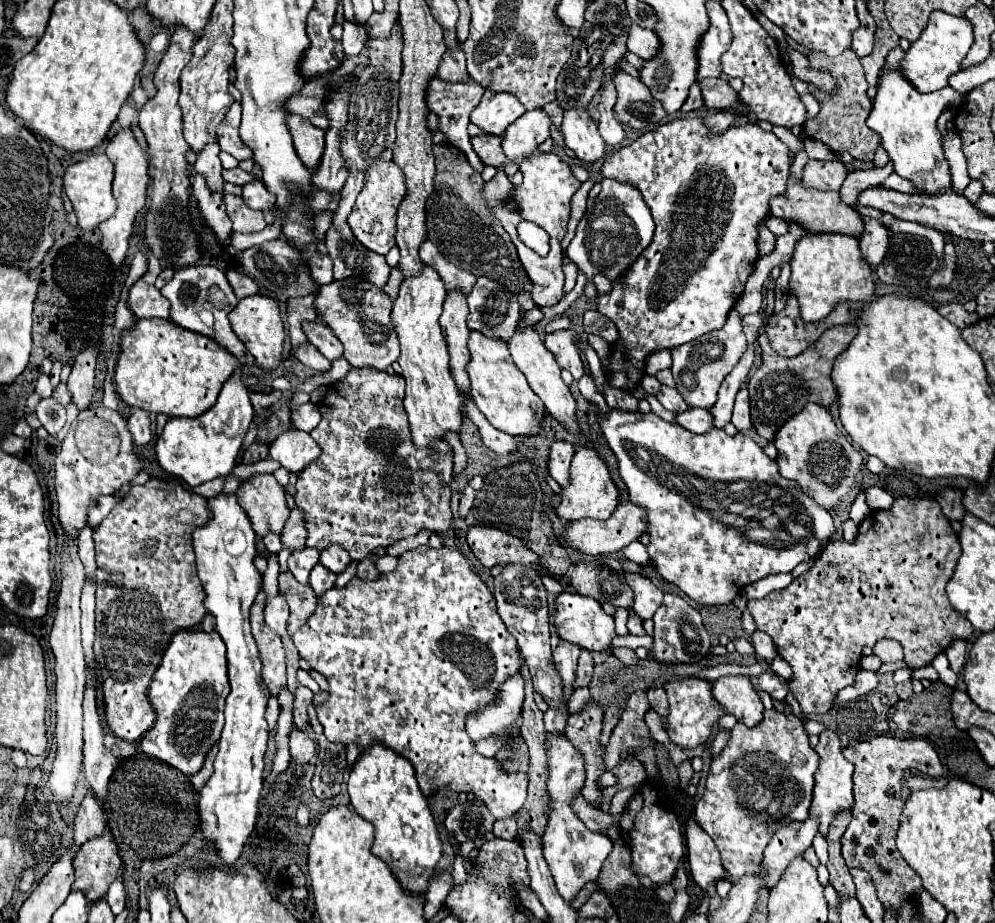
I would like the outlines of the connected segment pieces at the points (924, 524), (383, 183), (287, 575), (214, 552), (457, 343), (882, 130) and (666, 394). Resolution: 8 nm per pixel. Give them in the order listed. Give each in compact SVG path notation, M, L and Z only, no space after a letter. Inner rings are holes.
M895 498L893 506L889 510L877 510L877 512L871 512L859 526L859 534L853 542L845 542L843 538L837 538L833 542L827 544L827 548L821 552L821 558L817 558L817 562L799 578L795 578L787 588L783 590L777 590L777 592L771 592L769 596L761 598L761 600L749 600L747 602L747 608L757 624L757 628L765 634L769 634L773 638L773 644L777 646L777 652L783 660L787 660L793 668L793 680L789 682L789 688L793 690L795 698L799 700L801 708L803 708L803 714L809 716L809 714L825 714L829 708L831 708L831 700L833 696L837 694L837 690L845 688L845 686L851 686L853 680L855 680L855 674L859 672L859 658L861 658L861 648L863 646L875 646L877 640L881 638L893 638L897 640L903 648L905 648L905 662L907 666L911 668L921 668L921 666L929 666L935 656L939 652L945 652L945 648L955 642L955 640L969 640L971 634L973 634L973 626L969 624L969 620L965 616L961 616L947 600L947 592L945 592L945 584L949 582L949 578L953 576L953 570L955 570L955 564L961 556L961 546L959 546L959 538L957 534L953 532L949 520L945 518L945 514L941 512L941 506L935 502L935 500L909 500L909 498Z
M393 162L375 164L375 166L367 168L367 174L369 174L369 180L357 196L357 202L349 216L349 226L355 234L355 238L365 248L369 248L377 254L387 254L391 250L391 246L395 244L395 214L397 214L399 202L403 200L405 184L403 184L401 170Z
M289 570L279 572L279 594L285 596L285 602L289 604L289 610L291 610L289 630L295 632L295 630L299 630L299 628L305 624L305 620L315 612L317 596L315 596L315 592L311 590L311 586L299 584Z
M221 492L209 498L207 510L211 512L211 520L193 530L193 546L197 554L197 572L207 594L205 608L215 618L215 632L221 634L227 646L231 692L225 704L225 728L213 764L215 772L199 792L199 816L205 838L211 840L221 858L233 866L255 826L263 790L263 756L269 738L269 726L265 720L269 688L263 682L263 662L251 634L249 614L261 590L263 578L253 564L257 556L257 534L251 528L247 512L237 502L237 494Z
M457 288L451 290L445 296L445 306L441 314L441 328L443 334L449 342L449 356L451 356L451 372L457 382L457 388L461 392L469 392L469 378L465 372L465 366L469 362L469 350L467 350L467 340L469 340L469 328L467 328L467 316L469 316L469 306L467 306L467 296Z
M887 68L879 76L877 96L873 100L873 110L867 118L867 126L881 136L883 148L889 152L895 174L901 178L909 178L919 190L925 194L939 194L951 184L949 166L943 158L943 142L937 130L937 118L949 104L963 104L965 94L955 92L955 88L947 86L943 92L929 92L921 94L909 80L905 80L899 68Z
M661 386L661 390L655 396L671 412L677 412L679 414L679 412L685 412L687 410L687 404L681 398L681 394L675 388L671 388L671 386Z

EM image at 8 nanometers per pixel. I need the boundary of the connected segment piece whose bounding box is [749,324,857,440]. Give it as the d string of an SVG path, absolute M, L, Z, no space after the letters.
M855 324L833 326L823 332L823 336L813 342L803 354L795 358L781 358L769 344L765 332L759 334L761 344L761 366L749 380L749 394L751 394L751 416L755 430L771 440L777 428L787 422L793 414L797 414L805 404L815 402L819 406L829 408L833 402L839 400L837 386L831 380L831 370L835 358L849 346L849 342L857 336Z

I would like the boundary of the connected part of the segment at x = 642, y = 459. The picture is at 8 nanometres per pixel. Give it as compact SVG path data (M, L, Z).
M619 408L607 412L597 410L597 420L619 460L619 472L627 484L629 500L649 510L651 542L647 550L655 570L699 604L729 604L743 586L767 574L791 572L797 564L811 562L819 548L835 536L831 514L817 508L797 482L783 478L777 462L751 436L727 436L723 430L693 434L679 424L665 422L653 412L623 412Z

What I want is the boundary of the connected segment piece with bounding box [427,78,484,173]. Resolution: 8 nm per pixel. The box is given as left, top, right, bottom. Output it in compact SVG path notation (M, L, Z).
M433 78L431 84L429 84L429 92L427 92L429 110L433 110L439 116L439 128L441 128L441 132L447 136L449 142L453 142L461 152L465 152L468 162L479 173L482 172L484 164L473 150L471 136L467 134L467 126L469 126L469 114L479 104L481 96L483 96L483 88L475 80L447 84L447 82L441 82L439 78Z

